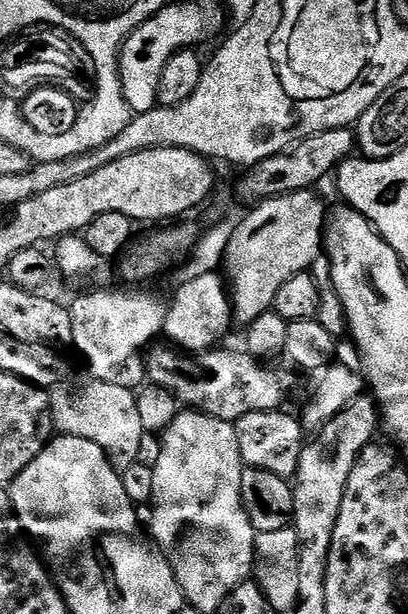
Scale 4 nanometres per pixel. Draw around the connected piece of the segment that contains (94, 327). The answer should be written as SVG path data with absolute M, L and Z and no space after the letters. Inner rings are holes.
M97 291L70 302L72 346L91 367L90 376L109 385L137 390L144 386L145 350L164 332L166 304L147 293Z

